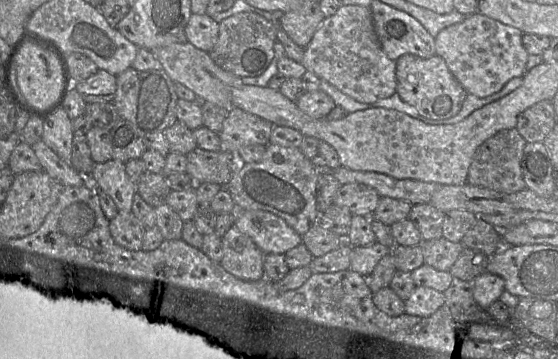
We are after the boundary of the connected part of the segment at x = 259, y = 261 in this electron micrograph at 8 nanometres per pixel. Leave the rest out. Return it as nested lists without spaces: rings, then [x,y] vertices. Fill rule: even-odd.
[[[235,224],[221,237],[220,265],[234,277],[243,281],[264,278],[264,253]]]

